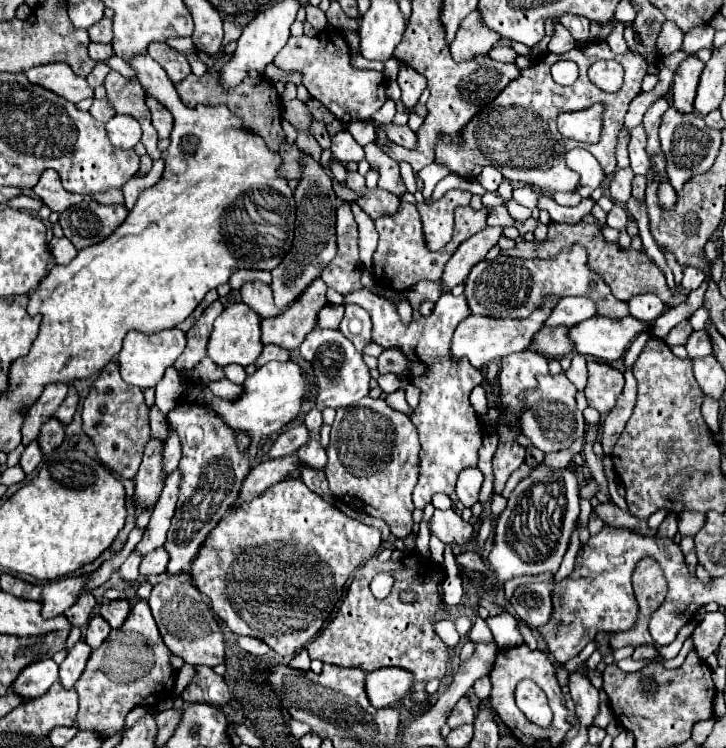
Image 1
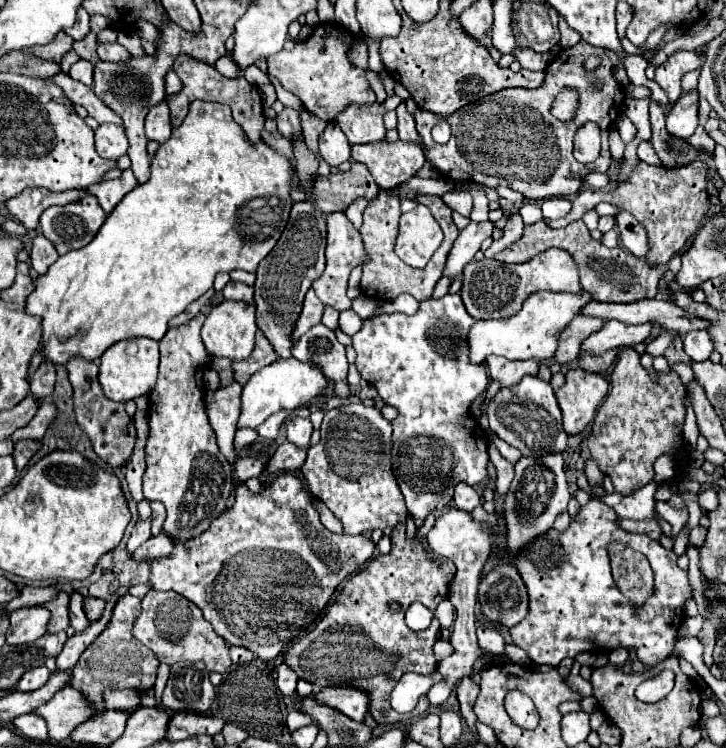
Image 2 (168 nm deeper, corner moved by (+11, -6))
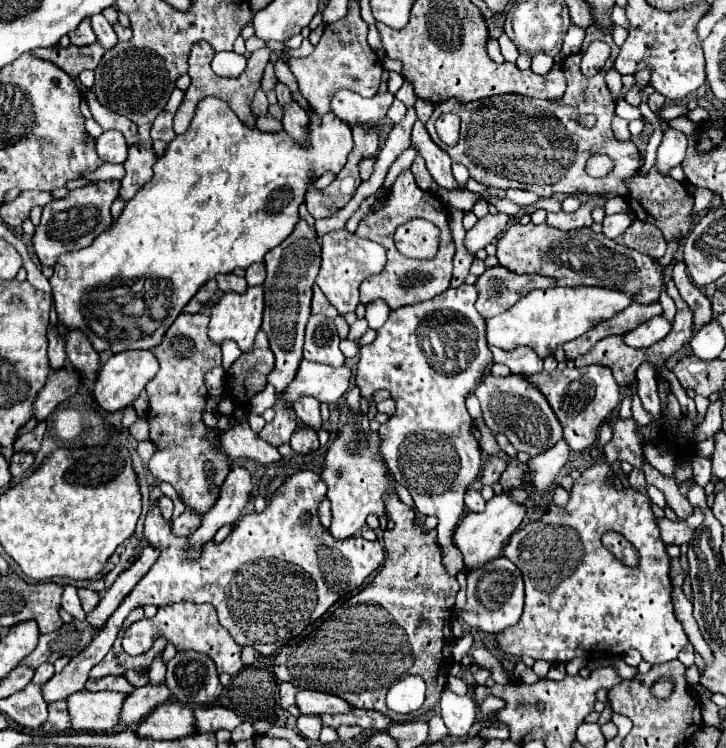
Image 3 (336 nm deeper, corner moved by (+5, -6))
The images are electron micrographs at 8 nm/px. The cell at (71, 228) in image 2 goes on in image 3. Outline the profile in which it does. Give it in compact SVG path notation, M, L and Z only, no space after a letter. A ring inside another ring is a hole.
M96 181L84 189L74 189L66 199L56 199L42 209L40 227L34 233L34 251L42 265L54 265L62 253L90 245L112 223L110 203L118 197L120 181Z

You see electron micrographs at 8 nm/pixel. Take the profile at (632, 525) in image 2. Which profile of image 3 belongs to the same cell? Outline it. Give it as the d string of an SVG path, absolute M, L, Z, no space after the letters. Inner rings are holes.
M666 517L662 519L656 519L658 523L658 529L660 529L660 535L662 535L662 541L666 545L682 545L682 543L688 543L690 537L692 537L692 529L684 523L684 521L668 521Z

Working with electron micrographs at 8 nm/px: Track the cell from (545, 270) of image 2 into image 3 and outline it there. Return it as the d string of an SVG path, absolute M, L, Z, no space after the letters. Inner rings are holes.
M502 265L488 267L476 281L478 289L476 309L480 315L490 319L494 315L500 315L502 311L508 311L532 289L548 289L548 287L558 285L552 279L546 279L544 275L518 275L510 273Z

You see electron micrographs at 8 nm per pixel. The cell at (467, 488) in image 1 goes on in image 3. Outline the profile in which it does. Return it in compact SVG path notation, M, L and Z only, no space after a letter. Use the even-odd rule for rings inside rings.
M474 487L466 491L464 501L466 501L466 507L468 507L470 511L484 511L484 507L486 507L486 501L482 499L480 491L478 491L478 489L474 489Z

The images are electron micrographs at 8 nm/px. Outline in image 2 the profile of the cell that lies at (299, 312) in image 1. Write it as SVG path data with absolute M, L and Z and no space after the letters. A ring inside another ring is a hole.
M312 288L308 289L304 299L304 309L300 319L296 321L296 331L292 333L292 339L296 341L300 335L304 335L310 327L314 327L316 323L320 323L324 313L324 303L316 297L316 293Z

